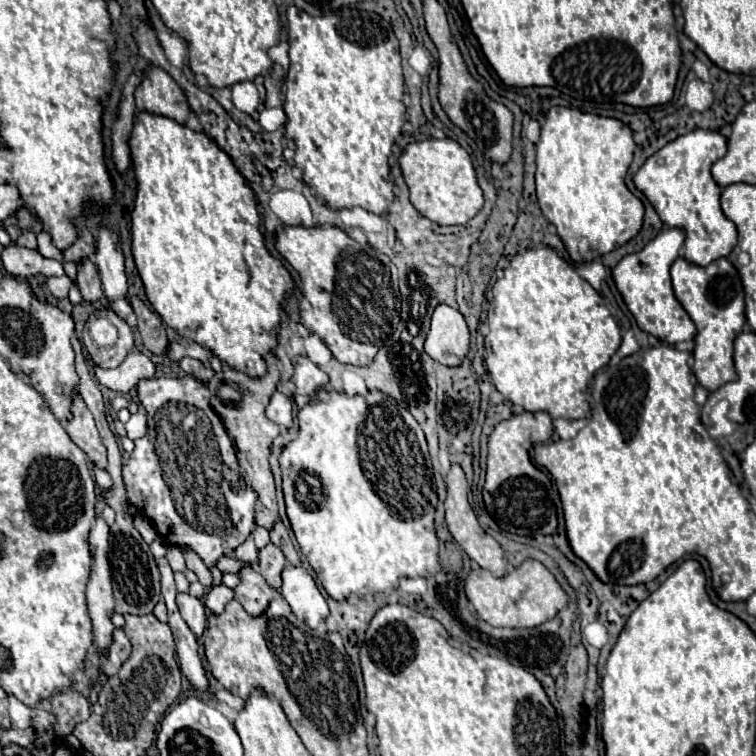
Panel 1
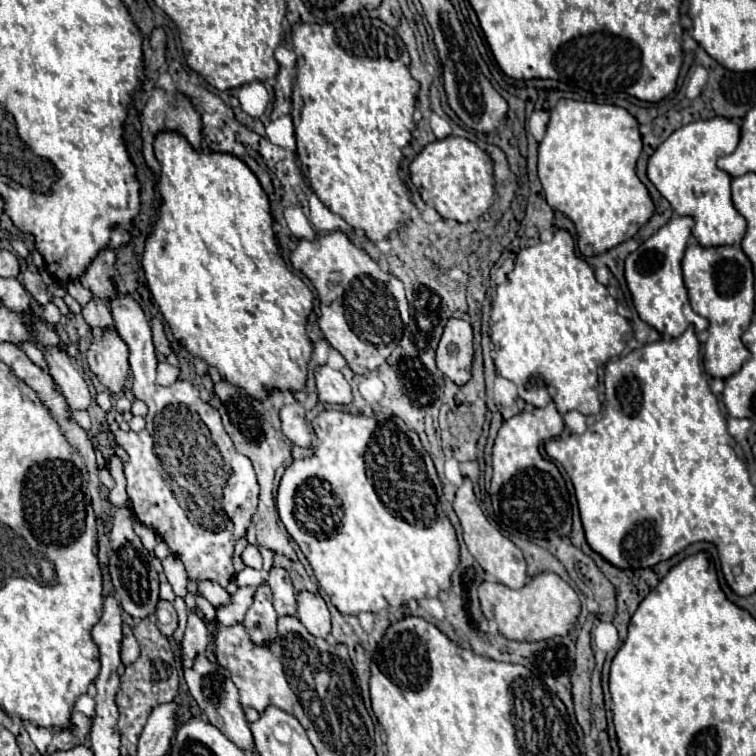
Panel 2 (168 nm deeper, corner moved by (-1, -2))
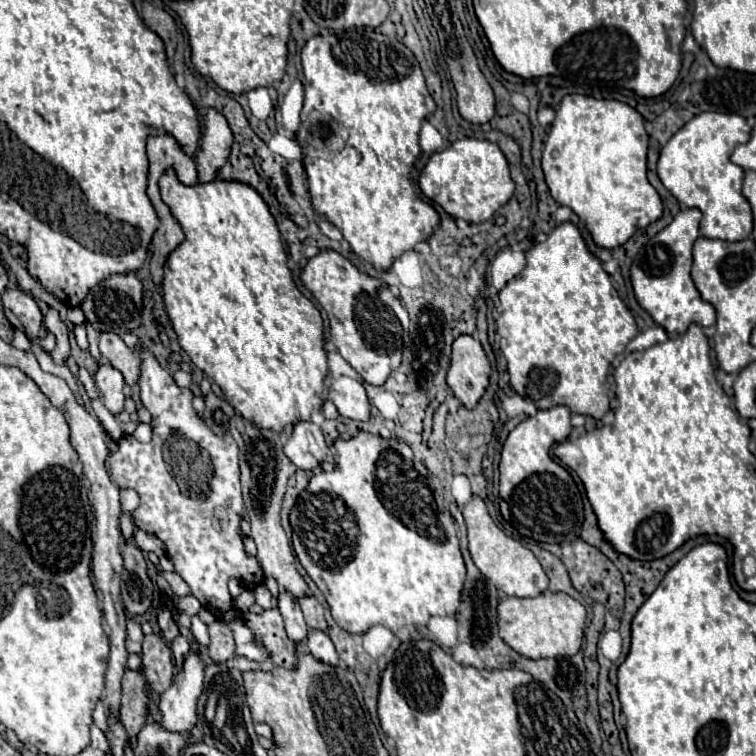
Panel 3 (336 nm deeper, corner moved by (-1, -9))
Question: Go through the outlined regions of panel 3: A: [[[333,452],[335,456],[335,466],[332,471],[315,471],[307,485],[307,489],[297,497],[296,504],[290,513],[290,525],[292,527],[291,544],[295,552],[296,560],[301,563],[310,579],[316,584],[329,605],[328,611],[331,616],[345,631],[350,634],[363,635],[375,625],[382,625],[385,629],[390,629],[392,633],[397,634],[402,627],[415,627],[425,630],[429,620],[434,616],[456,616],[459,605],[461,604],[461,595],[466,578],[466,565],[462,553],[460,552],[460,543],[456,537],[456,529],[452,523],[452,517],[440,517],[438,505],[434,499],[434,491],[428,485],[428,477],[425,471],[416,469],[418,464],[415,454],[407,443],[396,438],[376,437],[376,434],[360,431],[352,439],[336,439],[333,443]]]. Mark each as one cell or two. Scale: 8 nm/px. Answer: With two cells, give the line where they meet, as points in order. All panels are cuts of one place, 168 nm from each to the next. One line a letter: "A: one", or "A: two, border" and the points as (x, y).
A: one

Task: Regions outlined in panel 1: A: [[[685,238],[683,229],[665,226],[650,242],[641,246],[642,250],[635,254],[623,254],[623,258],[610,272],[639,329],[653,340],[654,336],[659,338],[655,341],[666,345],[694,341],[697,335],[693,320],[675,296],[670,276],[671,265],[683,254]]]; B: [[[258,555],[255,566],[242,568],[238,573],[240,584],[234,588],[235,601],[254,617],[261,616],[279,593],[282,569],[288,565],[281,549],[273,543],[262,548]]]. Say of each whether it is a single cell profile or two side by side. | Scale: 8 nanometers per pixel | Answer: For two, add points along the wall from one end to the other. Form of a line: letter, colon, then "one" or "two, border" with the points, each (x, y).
A: one
B: two, border (255, 566), (258, 573), (278, 592)

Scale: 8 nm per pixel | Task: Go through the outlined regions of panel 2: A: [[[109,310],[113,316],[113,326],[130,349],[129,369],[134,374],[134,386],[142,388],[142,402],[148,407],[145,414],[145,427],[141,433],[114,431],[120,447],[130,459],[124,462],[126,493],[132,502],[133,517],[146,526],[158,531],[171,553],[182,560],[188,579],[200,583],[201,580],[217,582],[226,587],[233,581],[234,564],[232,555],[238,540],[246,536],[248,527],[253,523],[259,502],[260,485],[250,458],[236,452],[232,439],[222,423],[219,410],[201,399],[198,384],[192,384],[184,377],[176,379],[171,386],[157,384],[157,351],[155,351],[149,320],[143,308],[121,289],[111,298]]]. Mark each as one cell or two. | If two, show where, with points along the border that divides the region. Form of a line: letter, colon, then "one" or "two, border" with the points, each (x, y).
A: one

